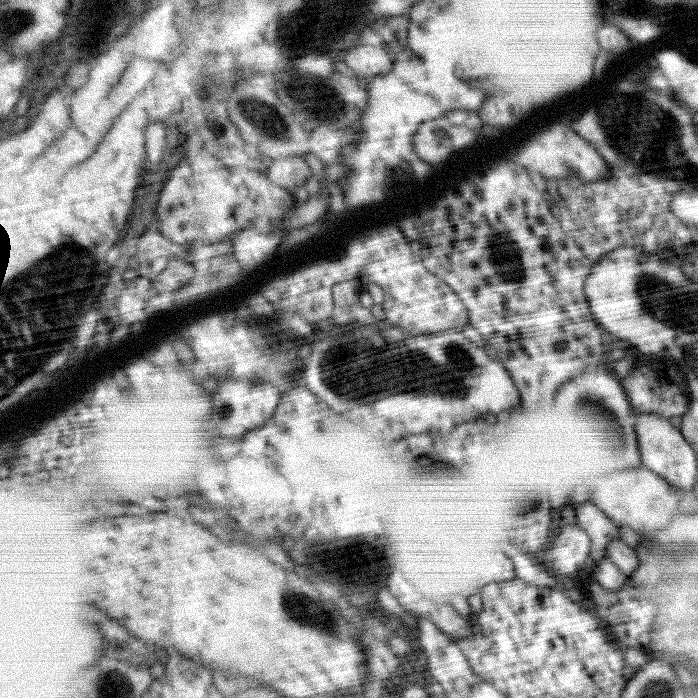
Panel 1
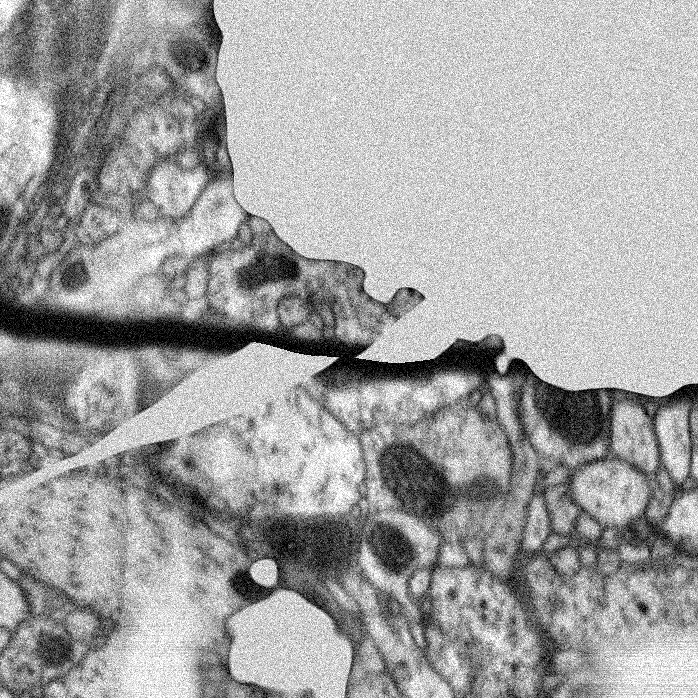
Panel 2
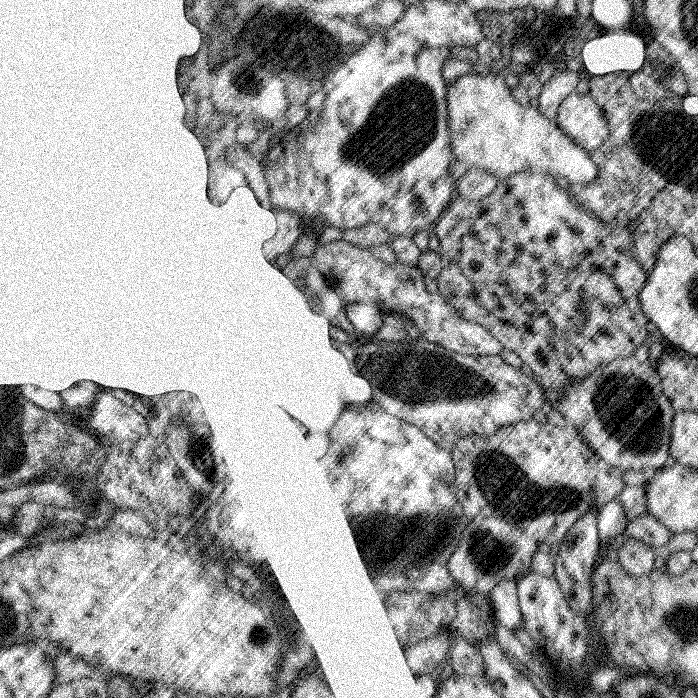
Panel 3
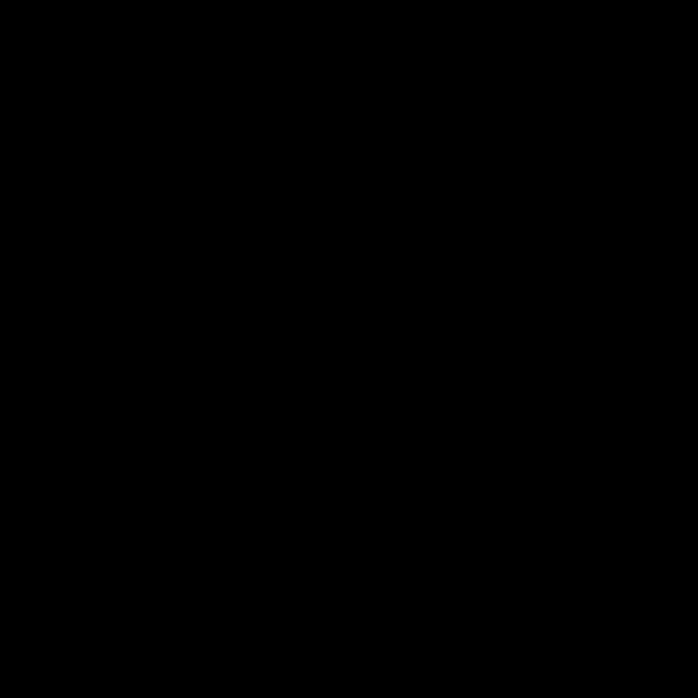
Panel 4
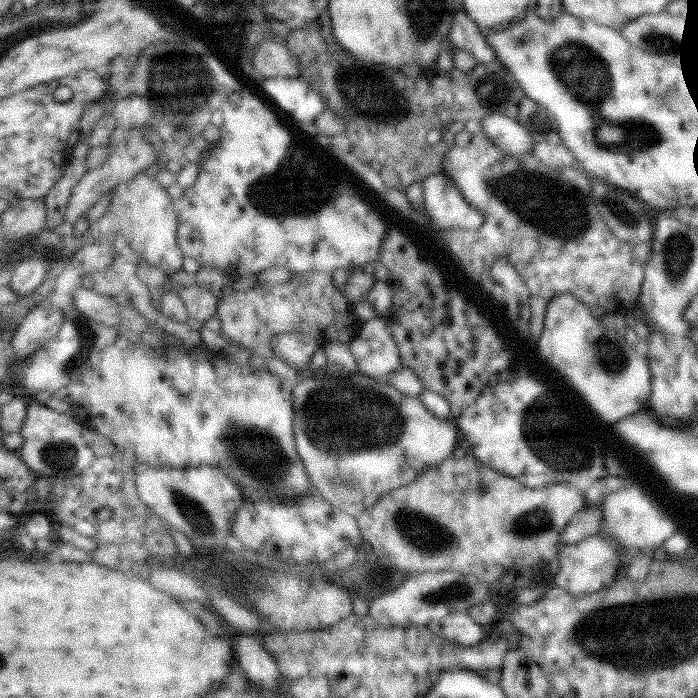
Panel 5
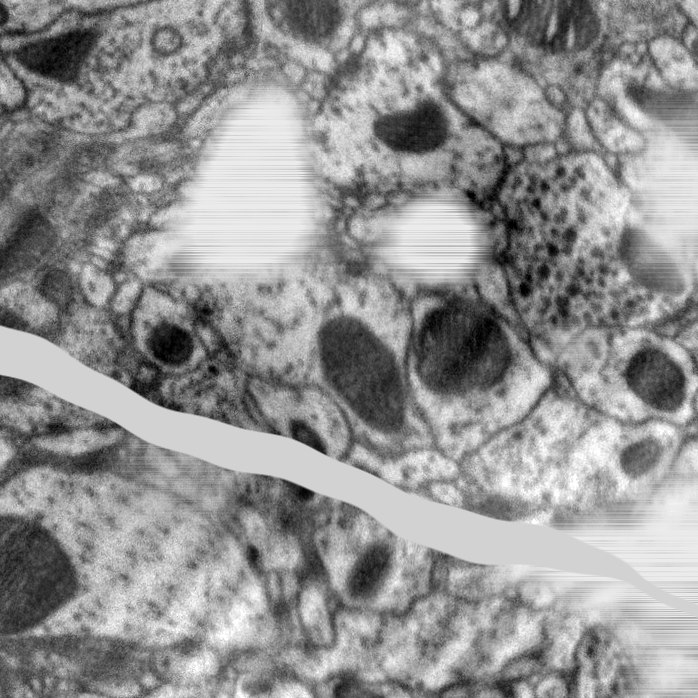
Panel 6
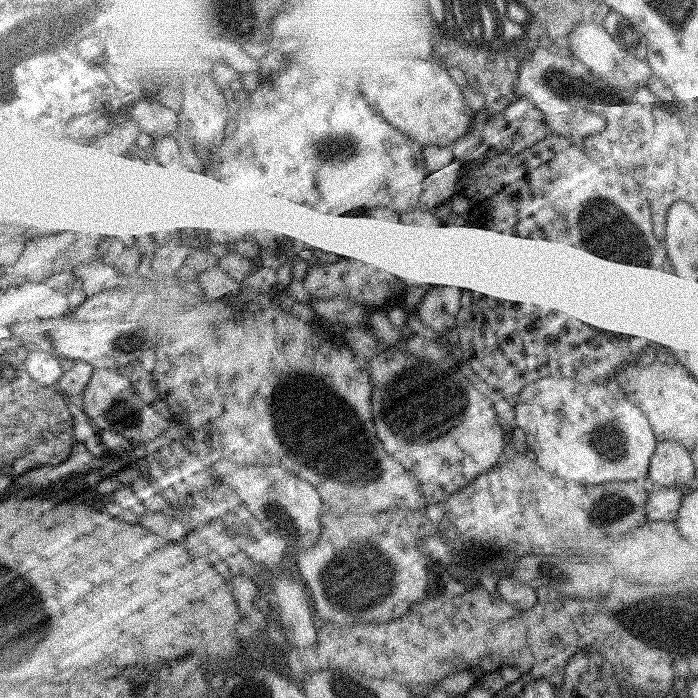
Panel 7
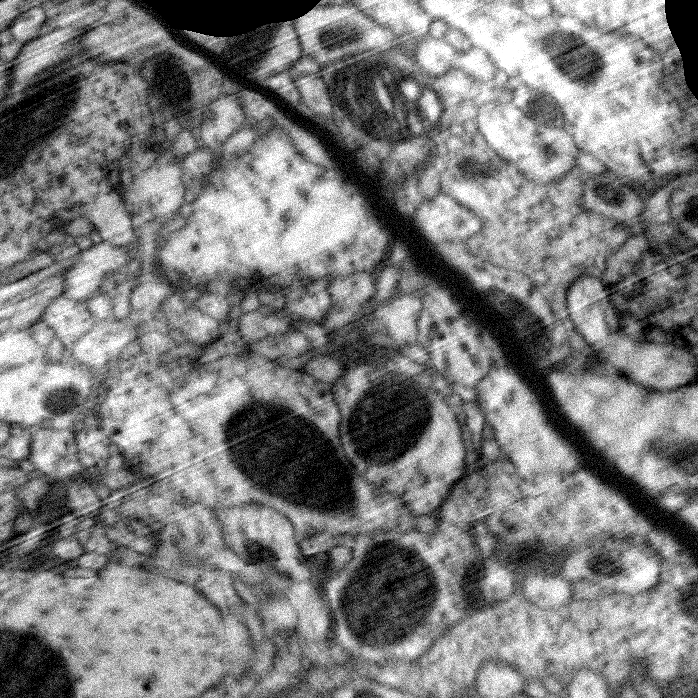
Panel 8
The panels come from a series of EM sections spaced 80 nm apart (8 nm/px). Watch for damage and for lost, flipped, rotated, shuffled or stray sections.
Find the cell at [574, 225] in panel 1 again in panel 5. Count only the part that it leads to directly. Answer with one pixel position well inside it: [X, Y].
[545, 217]

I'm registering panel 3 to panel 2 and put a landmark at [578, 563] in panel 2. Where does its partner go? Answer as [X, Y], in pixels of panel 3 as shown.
[643, 570]

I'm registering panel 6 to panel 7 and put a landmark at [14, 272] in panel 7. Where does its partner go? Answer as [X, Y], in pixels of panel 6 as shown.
[99, 174]

